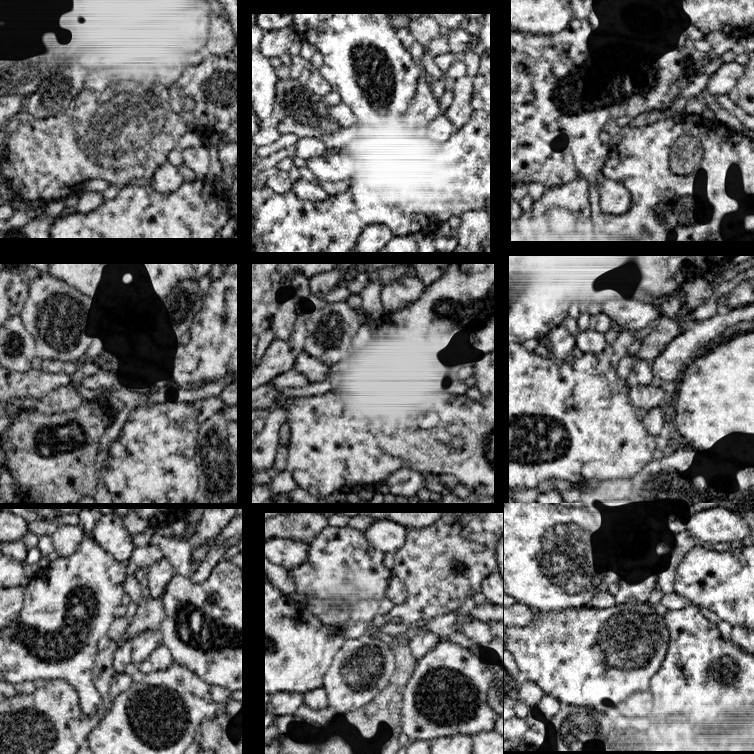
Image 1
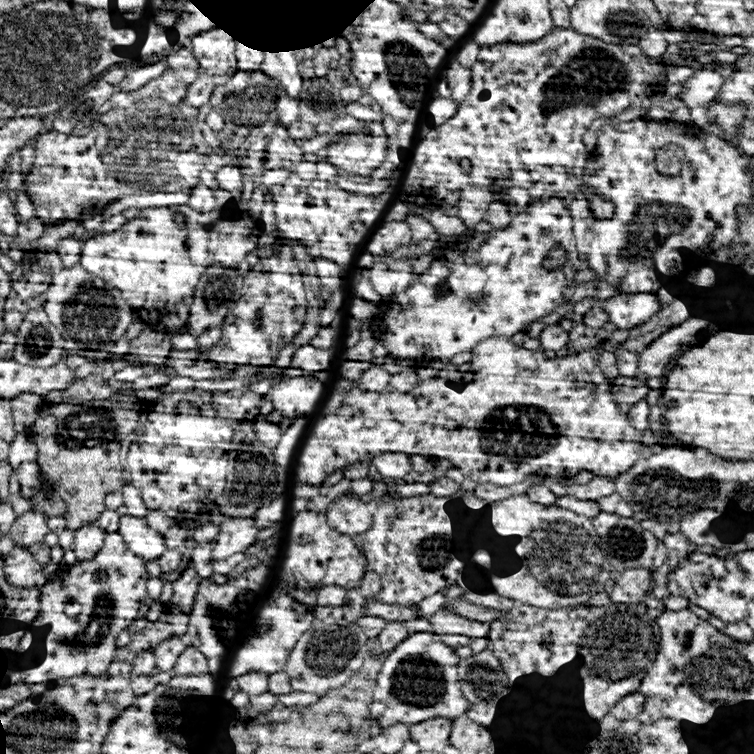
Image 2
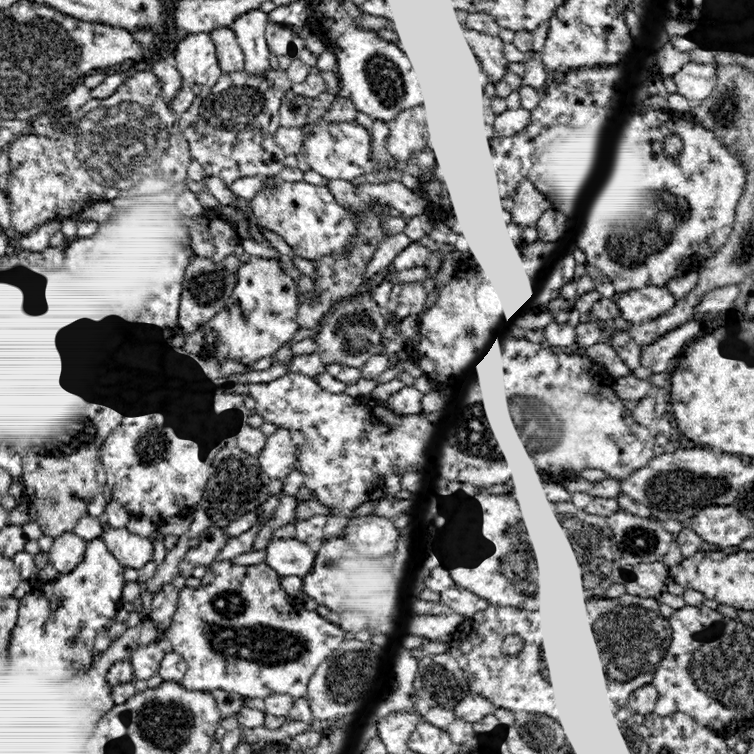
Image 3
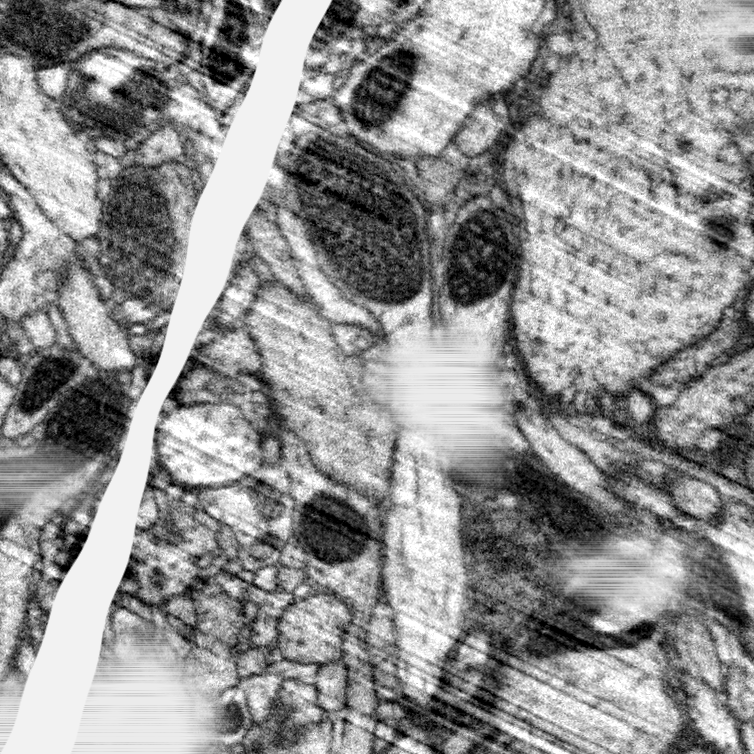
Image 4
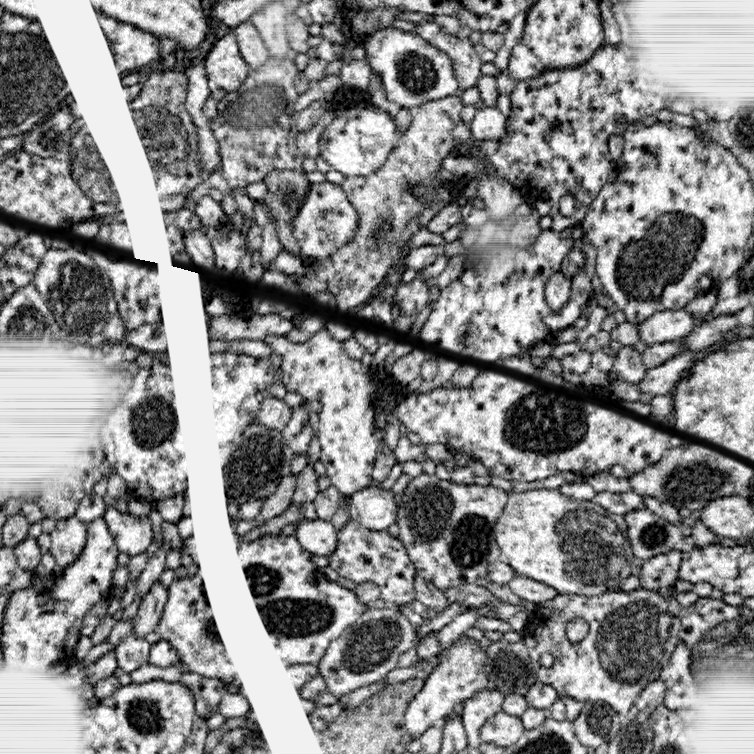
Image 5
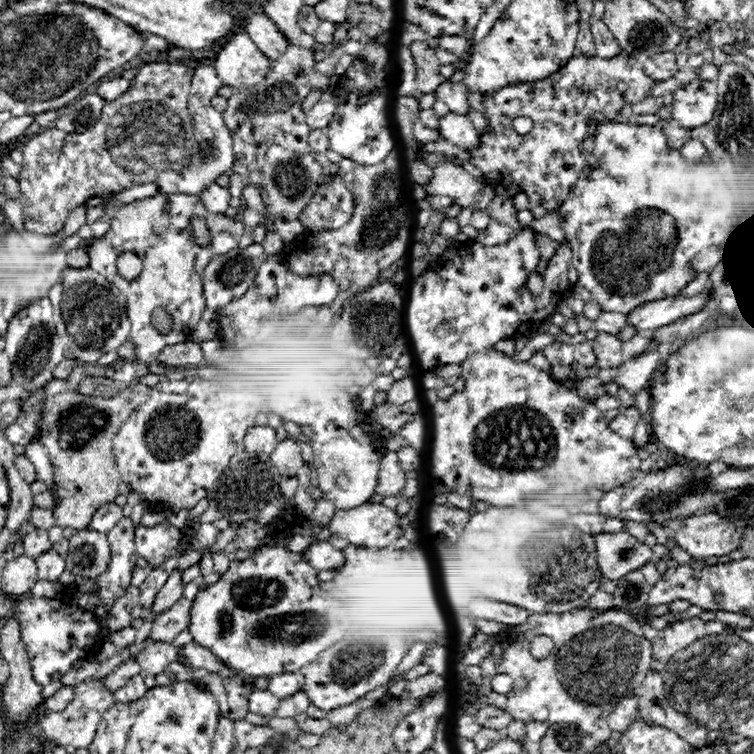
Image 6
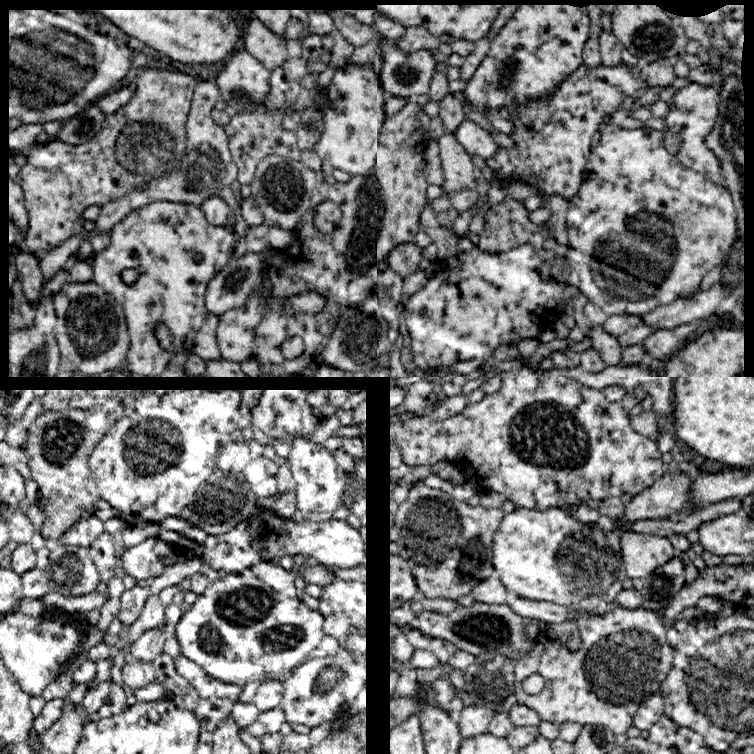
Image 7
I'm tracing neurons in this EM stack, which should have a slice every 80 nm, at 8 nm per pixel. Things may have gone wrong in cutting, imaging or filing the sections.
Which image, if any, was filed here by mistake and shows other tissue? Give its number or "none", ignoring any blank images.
4

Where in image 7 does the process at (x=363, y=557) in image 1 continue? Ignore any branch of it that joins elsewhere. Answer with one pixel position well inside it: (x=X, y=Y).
(x=361, y=593)

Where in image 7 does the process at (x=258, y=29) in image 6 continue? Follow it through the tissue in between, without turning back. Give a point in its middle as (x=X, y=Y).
(x=270, y=51)

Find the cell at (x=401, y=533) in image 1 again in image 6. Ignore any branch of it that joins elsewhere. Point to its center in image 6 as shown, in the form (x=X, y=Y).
(x=373, y=526)

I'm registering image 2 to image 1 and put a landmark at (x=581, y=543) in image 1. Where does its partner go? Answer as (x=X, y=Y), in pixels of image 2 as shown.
(x=571, y=542)

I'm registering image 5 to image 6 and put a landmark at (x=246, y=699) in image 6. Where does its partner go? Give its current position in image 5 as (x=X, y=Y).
(x=219, y=701)

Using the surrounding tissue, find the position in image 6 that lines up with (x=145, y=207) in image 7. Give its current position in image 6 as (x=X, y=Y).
(x=146, y=196)

